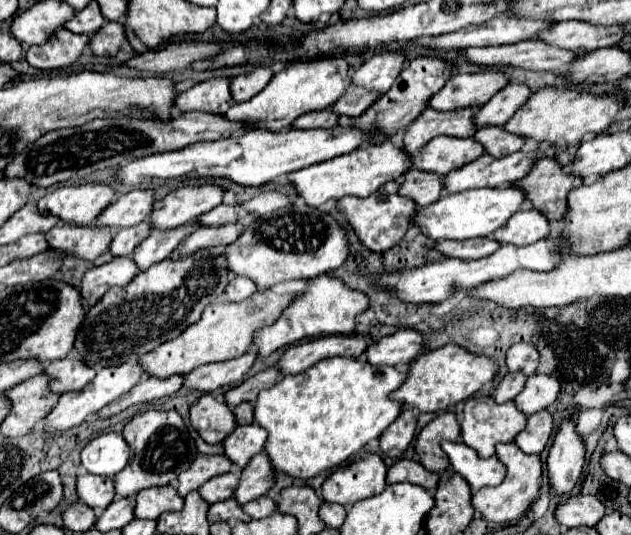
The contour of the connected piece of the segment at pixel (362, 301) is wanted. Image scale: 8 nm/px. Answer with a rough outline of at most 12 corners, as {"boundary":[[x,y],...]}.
{"boundary":[[315,277],[271,327],[259,357],[309,337],[353,335],[365,293]]}

